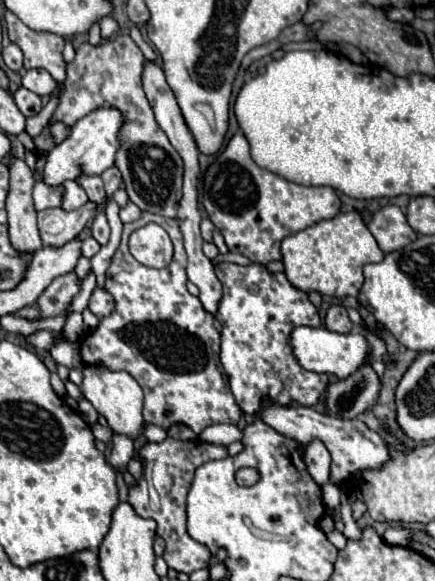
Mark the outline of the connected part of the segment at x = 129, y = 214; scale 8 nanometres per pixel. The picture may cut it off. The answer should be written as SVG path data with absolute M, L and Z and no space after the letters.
M128 203L126 207L122 207L120 209L120 219L122 219L122 223L130 223L130 221L134 221L134 219L138 219L140 217L140 209L134 205L134 203Z

